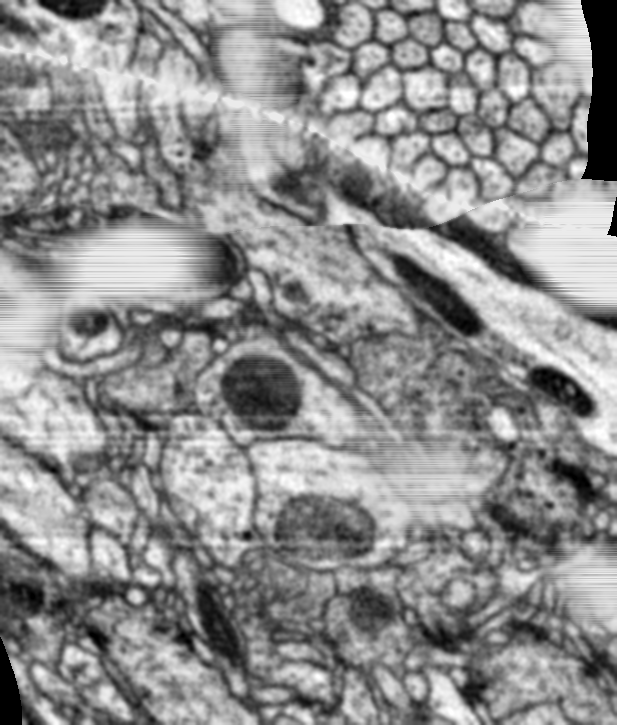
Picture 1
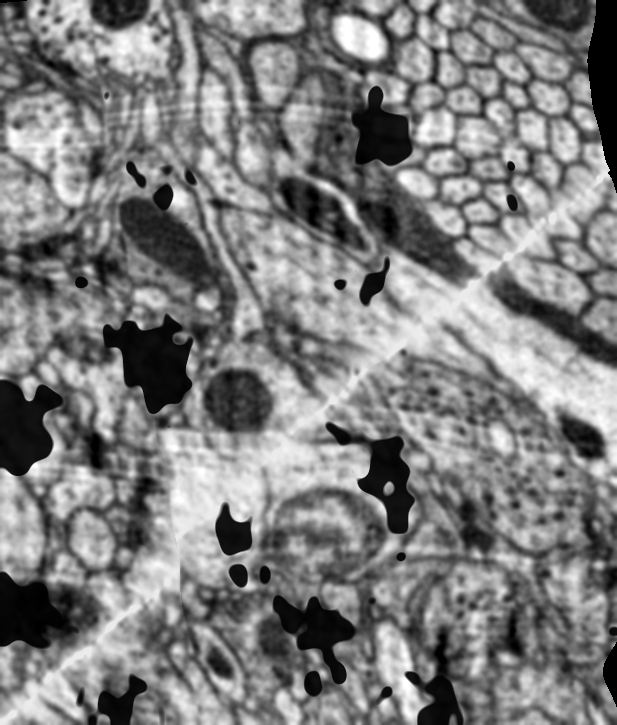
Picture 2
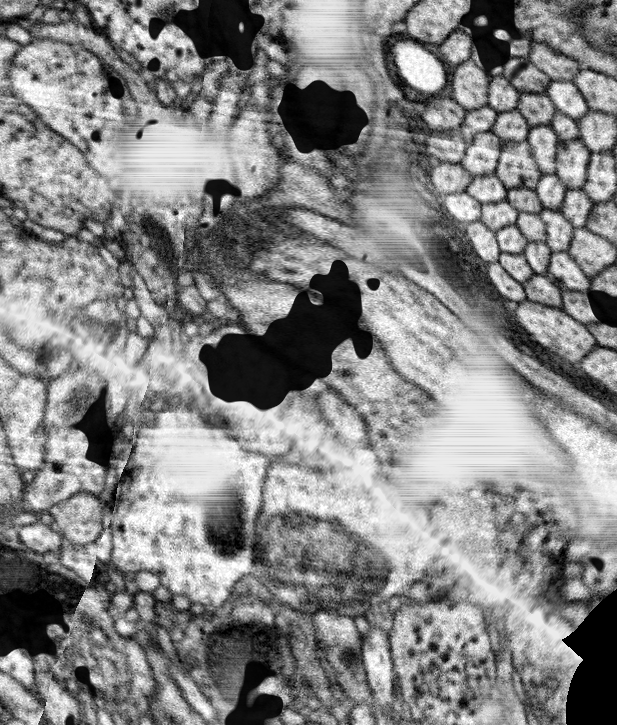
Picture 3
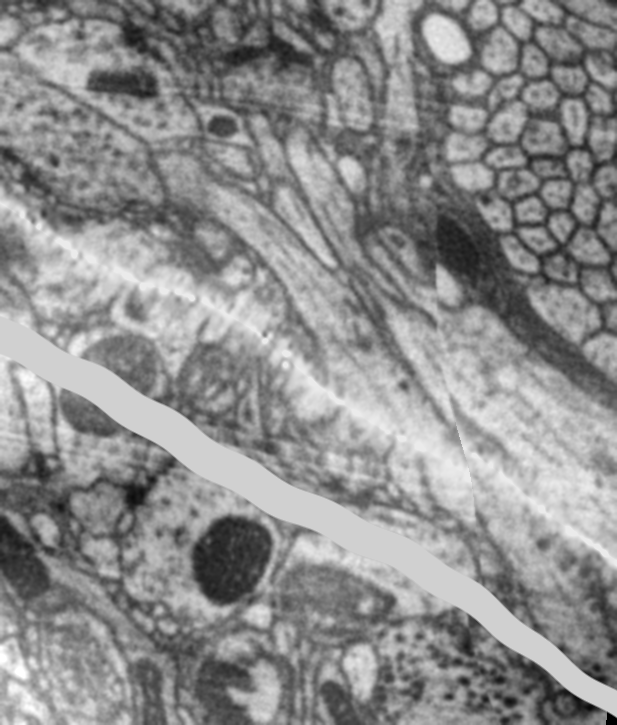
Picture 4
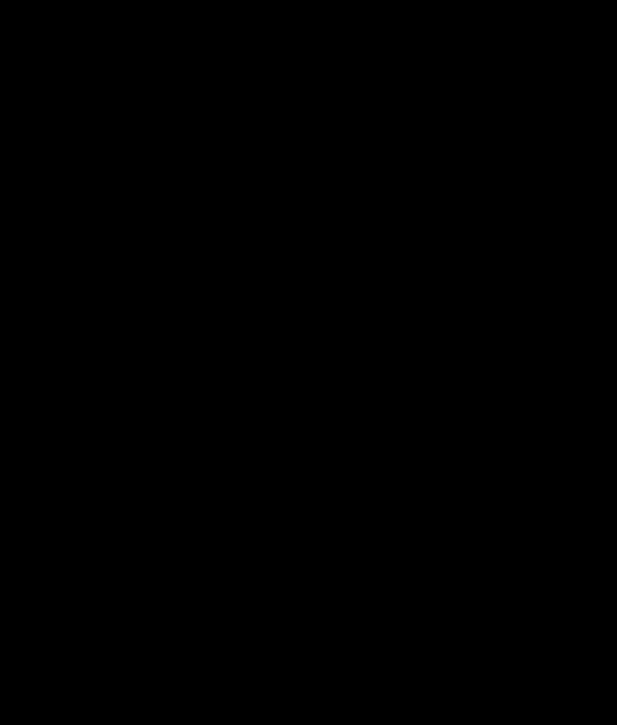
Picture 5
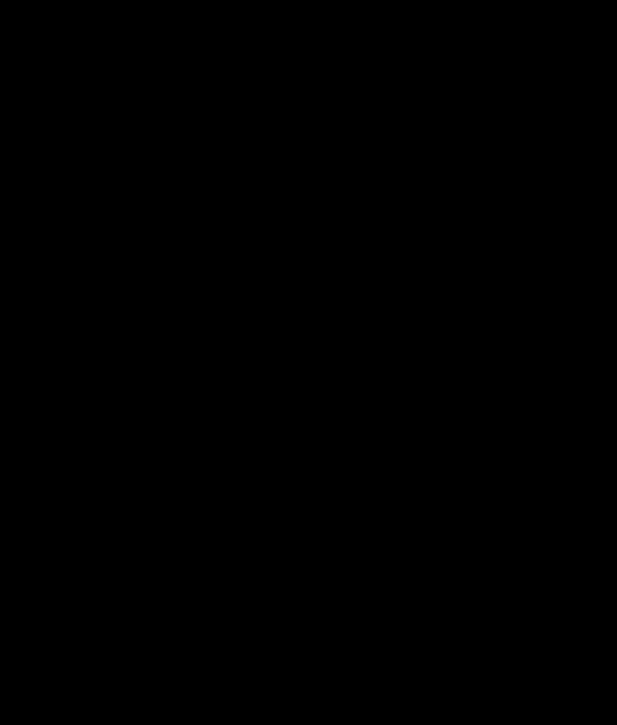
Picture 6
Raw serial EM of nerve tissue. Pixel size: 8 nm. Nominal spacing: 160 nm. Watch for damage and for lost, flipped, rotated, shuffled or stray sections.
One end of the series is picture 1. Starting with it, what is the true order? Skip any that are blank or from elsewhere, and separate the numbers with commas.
1, 2, 3, 4

